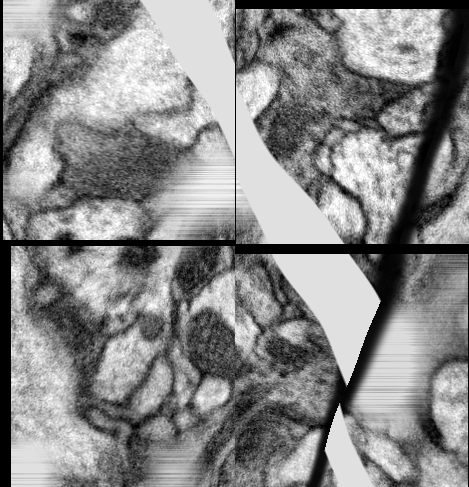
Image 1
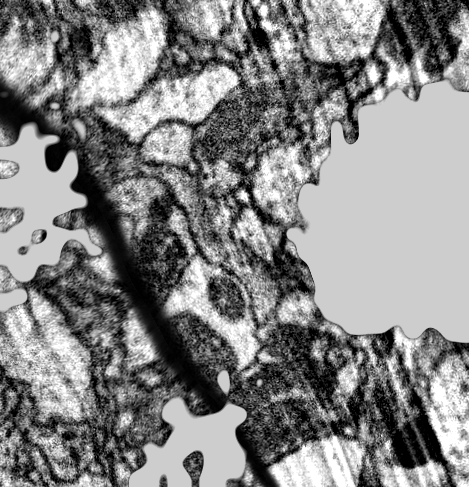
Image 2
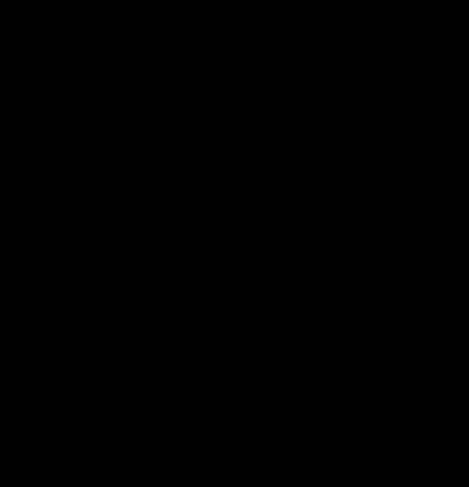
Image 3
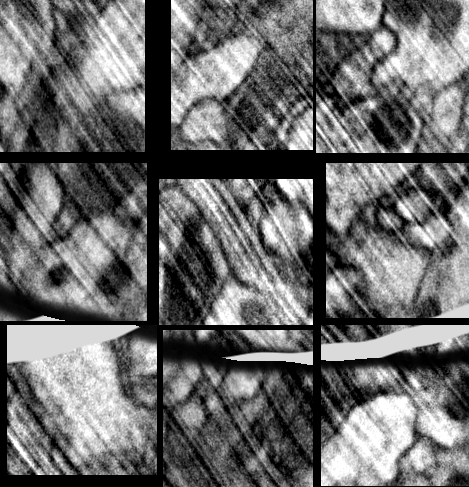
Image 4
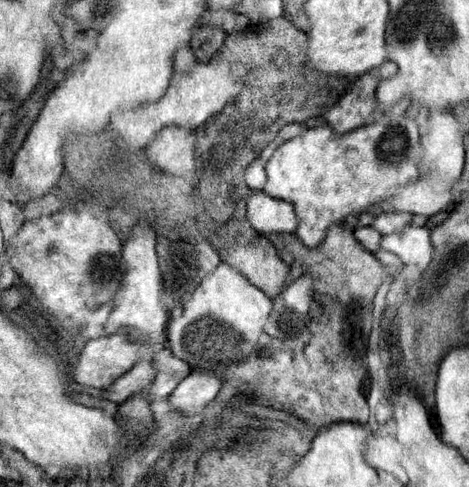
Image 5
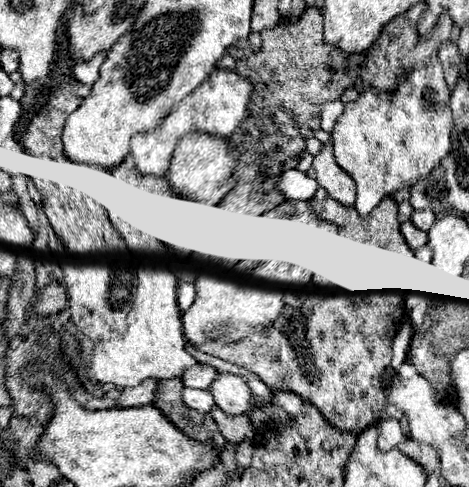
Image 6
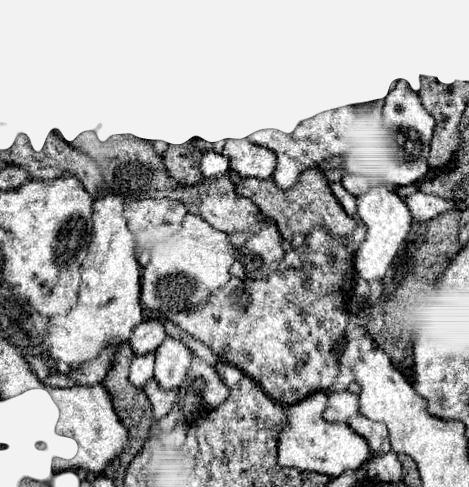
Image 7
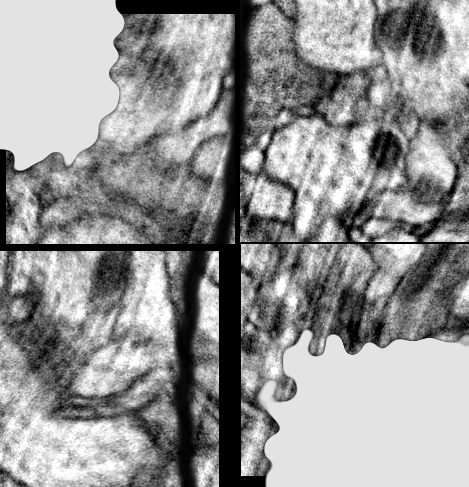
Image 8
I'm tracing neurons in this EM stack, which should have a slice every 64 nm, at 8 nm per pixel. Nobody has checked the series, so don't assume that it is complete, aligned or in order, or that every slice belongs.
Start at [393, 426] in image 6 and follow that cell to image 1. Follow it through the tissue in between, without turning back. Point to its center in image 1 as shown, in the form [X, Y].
[386, 452]

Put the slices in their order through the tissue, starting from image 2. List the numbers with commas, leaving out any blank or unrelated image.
2, 4, 1, 5, 8, 7, 6

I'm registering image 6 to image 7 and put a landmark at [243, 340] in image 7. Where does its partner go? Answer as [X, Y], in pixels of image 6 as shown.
[301, 370]

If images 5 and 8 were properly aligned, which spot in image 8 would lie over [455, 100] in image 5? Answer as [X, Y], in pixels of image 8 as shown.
[447, 115]

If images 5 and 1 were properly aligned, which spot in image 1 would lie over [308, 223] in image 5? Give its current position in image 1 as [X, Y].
[373, 229]

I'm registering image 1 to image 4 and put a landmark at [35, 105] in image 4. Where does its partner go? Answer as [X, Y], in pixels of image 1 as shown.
[31, 107]

